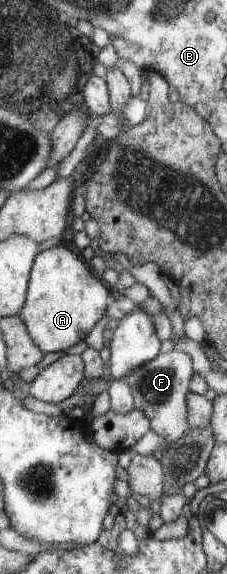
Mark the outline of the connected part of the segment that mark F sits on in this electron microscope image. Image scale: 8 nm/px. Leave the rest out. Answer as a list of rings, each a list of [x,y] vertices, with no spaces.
[[[172,350],[159,353],[159,356],[147,365],[124,378],[132,389],[135,409],[149,418],[150,430],[164,437],[170,444],[180,441],[192,430],[188,420],[187,397],[190,394],[189,382],[194,373],[191,356]]]

